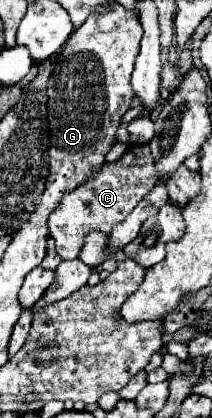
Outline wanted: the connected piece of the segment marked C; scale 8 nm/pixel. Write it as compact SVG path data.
M129 146L127 154L113 162L103 164L99 170L99 176L91 180L91 184L83 184L83 188L75 188L75 192L69 192L63 196L59 208L49 216L49 230L51 238L55 240L55 250L63 260L73 260L79 256L83 238L91 230L99 230L109 234L111 228L125 220L125 216L143 200L157 184L159 170L155 168L155 162L151 160L149 146Z

